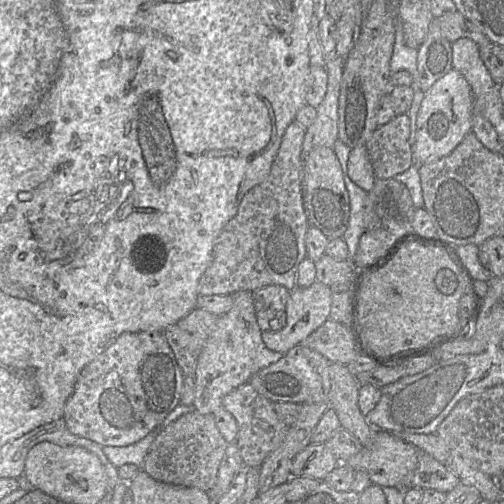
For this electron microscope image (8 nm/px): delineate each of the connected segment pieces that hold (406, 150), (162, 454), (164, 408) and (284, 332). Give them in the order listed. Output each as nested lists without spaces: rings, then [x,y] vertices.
[[[407,114],[397,115],[375,129],[365,145],[377,179],[393,178],[414,164],[409,137]]]
[[[196,411],[170,423],[152,442],[142,470],[156,481],[209,492],[217,479],[220,463],[226,450],[211,415]]]
[[[163,332],[122,333],[102,354],[86,365],[66,402],[64,420],[75,435],[101,446],[124,447],[145,438],[180,403],[182,373]]]
[[[315,281],[307,288],[294,287],[290,290],[286,303],[286,324],[284,328],[280,331],[262,331],[261,333],[265,346],[271,351],[286,354],[329,319],[331,304],[331,289],[325,284]]]

